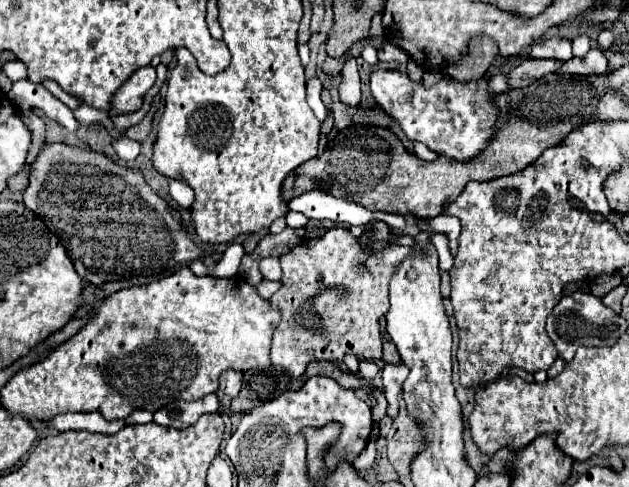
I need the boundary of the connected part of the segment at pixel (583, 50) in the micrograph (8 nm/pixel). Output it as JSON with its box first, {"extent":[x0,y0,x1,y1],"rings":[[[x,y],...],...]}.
{"extent":[573,34,591,56],"rings":[[[579,34],[573,38],[573,56],[585,56],[591,48],[591,40],[585,34]]]}

